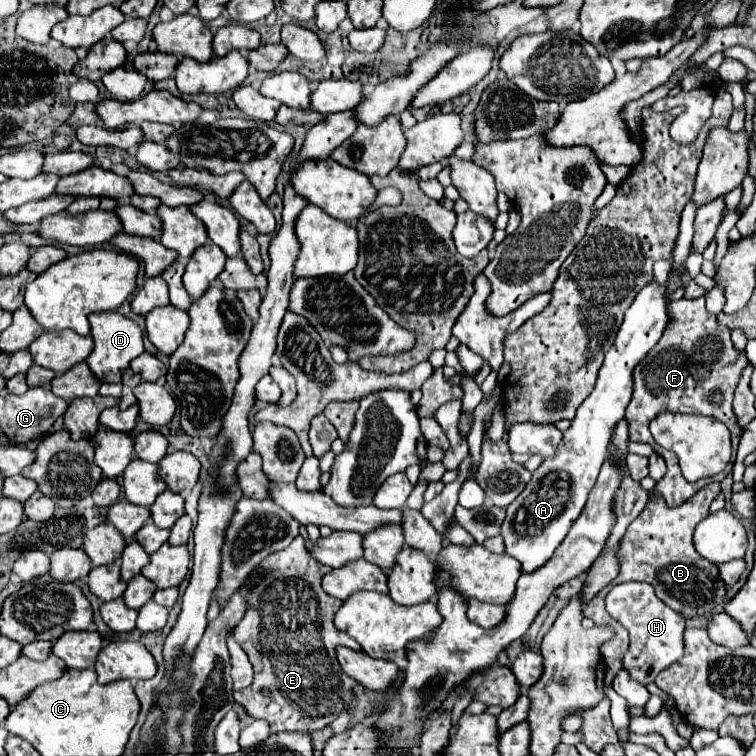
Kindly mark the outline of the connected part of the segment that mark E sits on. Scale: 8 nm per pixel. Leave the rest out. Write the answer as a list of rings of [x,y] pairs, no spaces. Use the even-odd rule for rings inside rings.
[[[298,535],[286,549],[266,557],[250,575],[264,573],[260,585],[248,597],[248,613],[244,613],[238,625],[238,643],[254,665],[254,681],[250,687],[234,691],[234,701],[252,719],[268,721],[272,733],[324,729],[350,705],[354,681],[342,673],[336,647],[348,645],[360,649],[360,645],[334,627],[334,615],[342,601],[328,597],[322,589],[322,577],[328,571],[330,567],[320,565],[308,555],[304,539]],[[276,605],[282,641],[294,641],[284,643],[280,653],[276,653]],[[264,687],[272,691],[270,697],[260,693]]]

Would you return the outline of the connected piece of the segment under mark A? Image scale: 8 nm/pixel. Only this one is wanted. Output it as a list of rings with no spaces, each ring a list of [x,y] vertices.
[[[650,281],[636,295],[634,303],[626,311],[624,323],[620,325],[616,343],[606,353],[598,383],[592,395],[578,407],[578,413],[572,419],[570,429],[564,433],[556,455],[542,461],[542,465],[532,473],[532,479],[528,481],[520,497],[516,497],[516,501],[506,507],[500,535],[504,537],[506,555],[520,561],[522,573],[532,573],[540,569],[554,555],[556,547],[564,541],[568,529],[584,509],[588,493],[596,483],[604,459],[608,457],[612,429],[624,417],[626,405],[632,397],[632,371],[640,363],[640,359],[658,343],[662,331],[666,329],[666,289],[668,281],[664,285]]]

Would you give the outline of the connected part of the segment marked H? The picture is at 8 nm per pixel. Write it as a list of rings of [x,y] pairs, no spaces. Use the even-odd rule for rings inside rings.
[[[640,581],[614,585],[606,595],[606,611],[630,633],[630,649],[624,655],[622,663],[638,683],[642,685],[652,683],[662,669],[666,669],[670,663],[682,657],[684,653],[682,635],[686,629],[686,619],[680,617],[680,613],[672,611],[668,605],[664,605],[656,597],[652,585]]]

